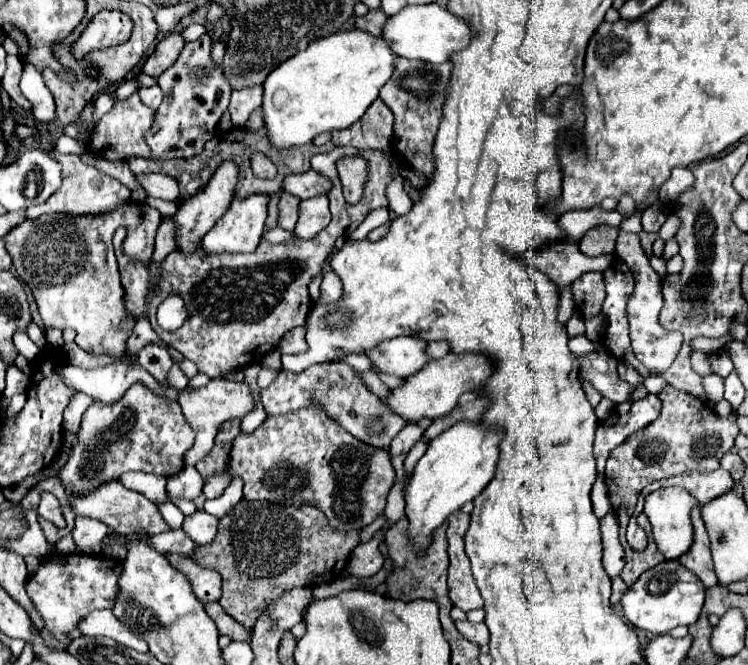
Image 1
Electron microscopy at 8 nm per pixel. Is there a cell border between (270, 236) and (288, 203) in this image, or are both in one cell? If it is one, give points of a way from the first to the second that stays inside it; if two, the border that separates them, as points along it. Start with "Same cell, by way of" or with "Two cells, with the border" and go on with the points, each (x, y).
Two cells, with the border (278, 226), (282, 229), (285, 229), (287, 232), (294, 232)

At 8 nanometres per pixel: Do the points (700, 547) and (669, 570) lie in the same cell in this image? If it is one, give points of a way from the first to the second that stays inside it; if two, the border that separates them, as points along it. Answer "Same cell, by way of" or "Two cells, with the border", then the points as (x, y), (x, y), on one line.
Two cells, with the border (678, 560), (687, 570), (690, 570), (695, 576), (697, 576), (697, 578), (705, 585), (706, 589)

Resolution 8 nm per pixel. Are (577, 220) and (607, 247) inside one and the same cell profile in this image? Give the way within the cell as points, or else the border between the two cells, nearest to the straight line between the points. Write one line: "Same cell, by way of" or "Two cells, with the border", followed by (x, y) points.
Two cells, with the border (577, 242), (580, 242), (580, 239), (590, 229), (594, 229), (594, 227), (610, 226), (619, 229)

